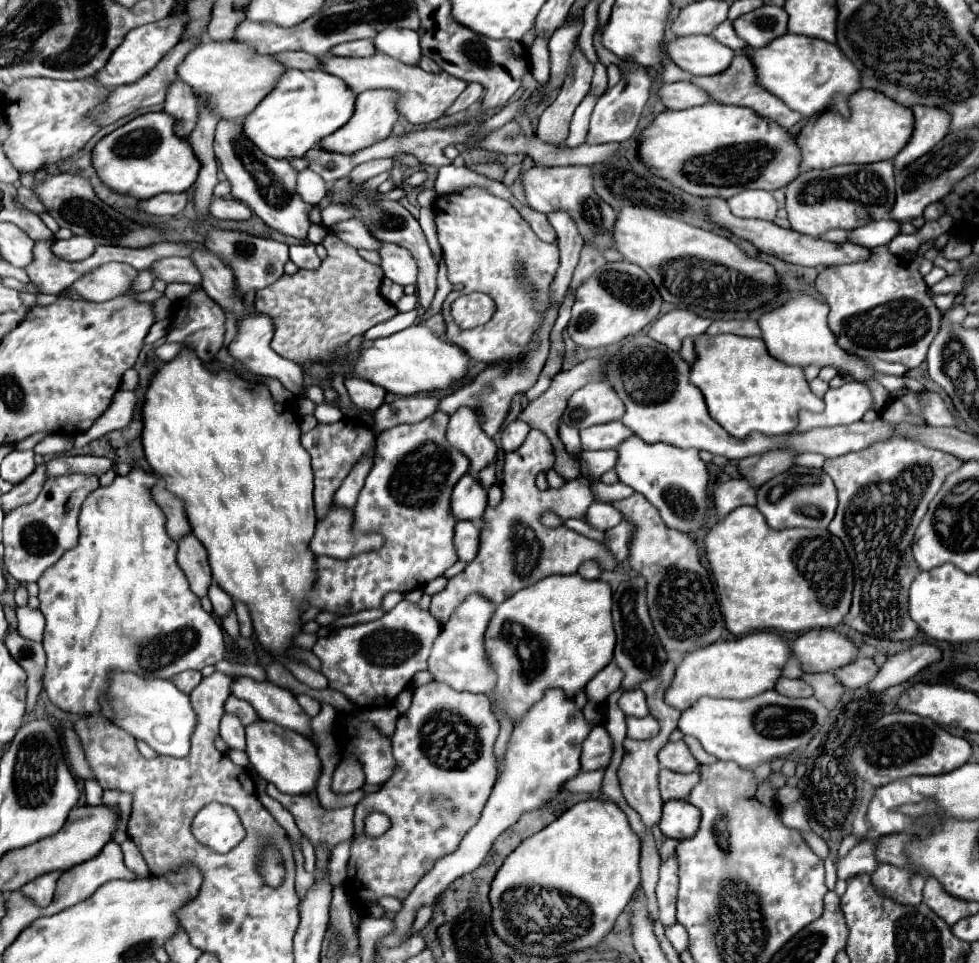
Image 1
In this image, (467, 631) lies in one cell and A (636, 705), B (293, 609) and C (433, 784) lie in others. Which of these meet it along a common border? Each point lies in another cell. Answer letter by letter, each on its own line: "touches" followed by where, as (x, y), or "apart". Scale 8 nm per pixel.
A: apart
B: apart
C: touches (461, 690)

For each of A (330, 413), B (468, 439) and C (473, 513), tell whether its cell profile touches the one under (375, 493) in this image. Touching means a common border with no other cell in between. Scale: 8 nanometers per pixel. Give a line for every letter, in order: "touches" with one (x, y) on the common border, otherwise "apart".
A: apart
B: touches (453, 447)
C: touches (449, 499)

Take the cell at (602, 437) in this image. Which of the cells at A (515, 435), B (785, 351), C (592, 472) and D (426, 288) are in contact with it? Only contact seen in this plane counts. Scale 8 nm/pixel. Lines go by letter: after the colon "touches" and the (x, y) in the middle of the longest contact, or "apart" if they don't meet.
A: apart
B: apart
C: touches (597, 450)
D: apart

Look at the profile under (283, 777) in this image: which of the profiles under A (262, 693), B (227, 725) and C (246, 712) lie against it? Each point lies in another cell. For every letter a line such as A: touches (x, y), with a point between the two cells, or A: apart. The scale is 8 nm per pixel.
A: touches (285, 727)
B: touches (245, 738)
C: touches (252, 722)

